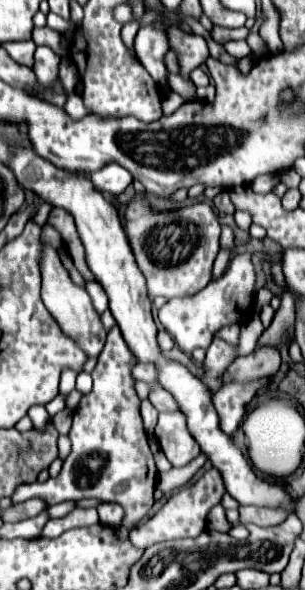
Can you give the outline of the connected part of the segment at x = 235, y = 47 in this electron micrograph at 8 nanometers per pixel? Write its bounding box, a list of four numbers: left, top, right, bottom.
[225,39,251,59]

